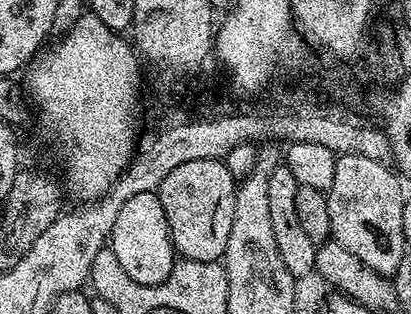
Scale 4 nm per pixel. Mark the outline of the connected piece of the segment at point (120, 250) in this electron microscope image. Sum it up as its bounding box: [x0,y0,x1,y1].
[109,192,177,286]

